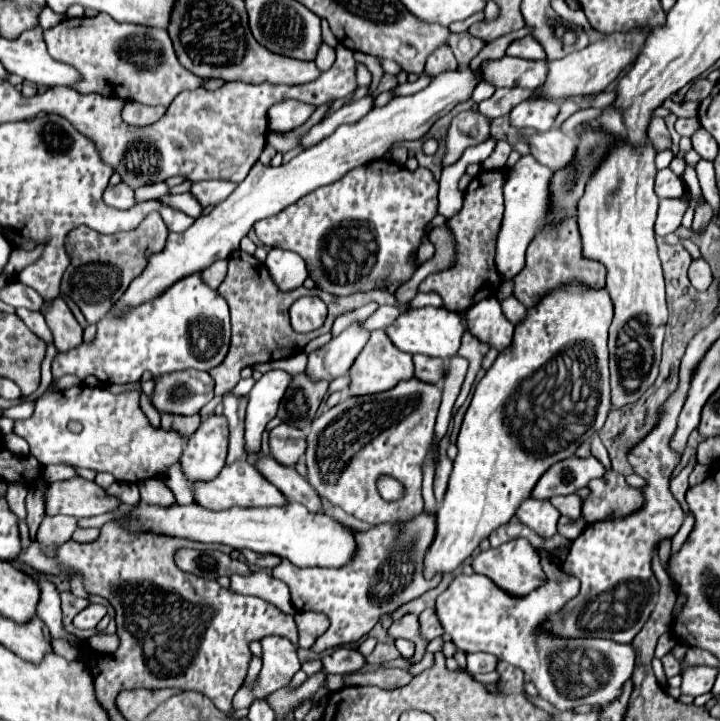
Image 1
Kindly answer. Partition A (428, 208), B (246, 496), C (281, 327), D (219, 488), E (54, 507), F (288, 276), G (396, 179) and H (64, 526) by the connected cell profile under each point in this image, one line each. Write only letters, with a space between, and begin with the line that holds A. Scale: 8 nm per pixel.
A G
B D
C
E
F
H

